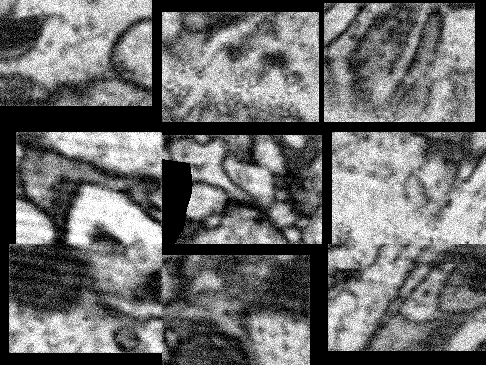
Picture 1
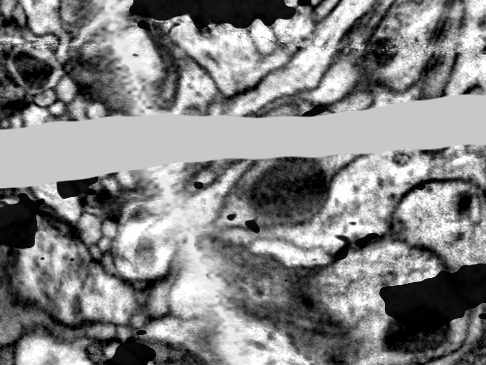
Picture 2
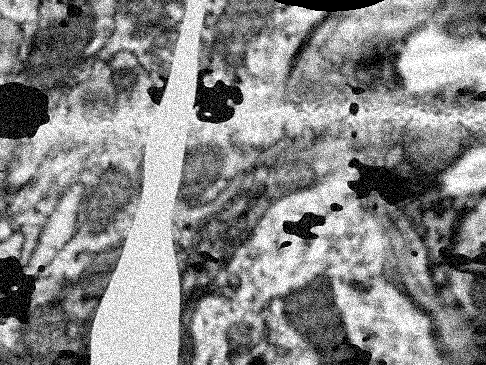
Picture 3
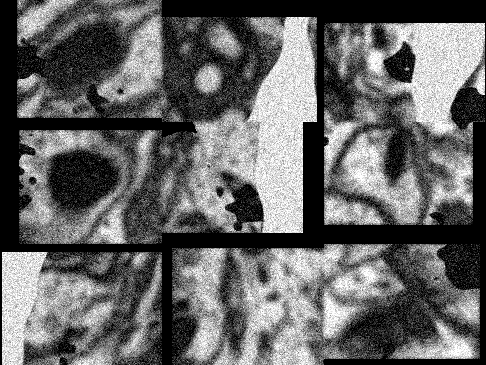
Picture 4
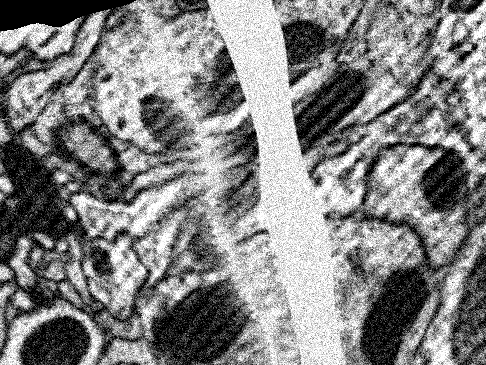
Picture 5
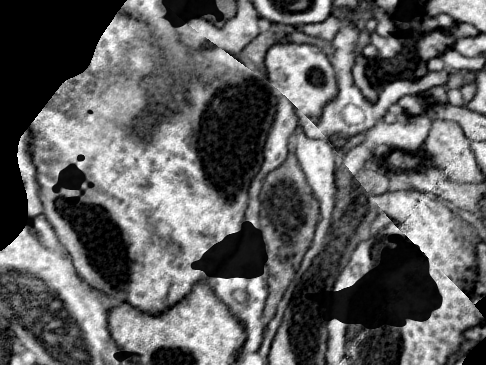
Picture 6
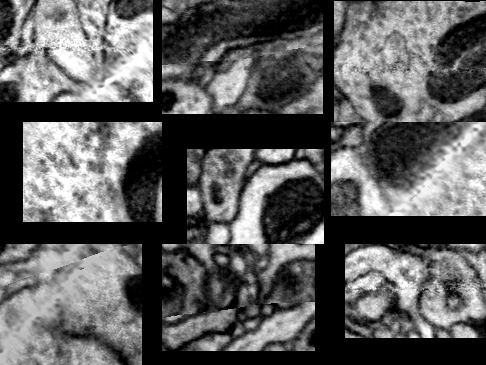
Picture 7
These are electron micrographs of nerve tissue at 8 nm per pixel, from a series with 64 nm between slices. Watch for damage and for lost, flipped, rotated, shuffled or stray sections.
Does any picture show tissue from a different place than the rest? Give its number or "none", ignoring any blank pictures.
3

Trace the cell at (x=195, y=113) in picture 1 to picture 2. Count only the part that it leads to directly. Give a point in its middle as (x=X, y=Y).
(x=47, y=97)

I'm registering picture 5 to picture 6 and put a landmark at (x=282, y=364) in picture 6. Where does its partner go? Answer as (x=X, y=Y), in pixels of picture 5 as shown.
(x=367, y=107)

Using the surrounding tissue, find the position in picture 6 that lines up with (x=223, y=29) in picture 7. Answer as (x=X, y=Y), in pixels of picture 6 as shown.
(x=339, y=221)

